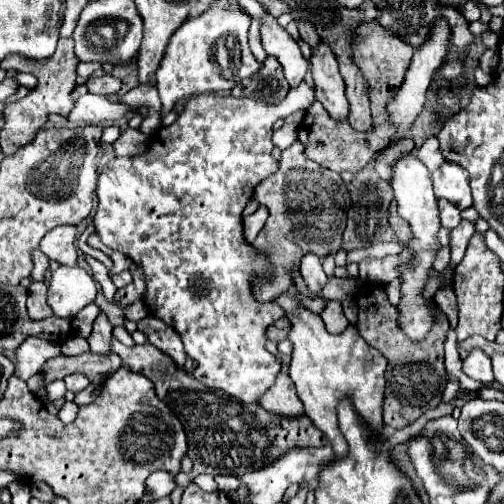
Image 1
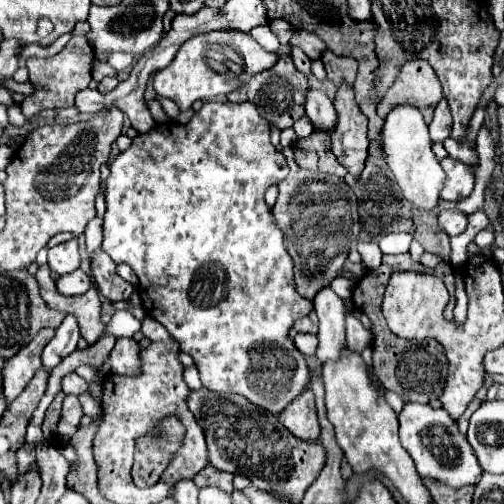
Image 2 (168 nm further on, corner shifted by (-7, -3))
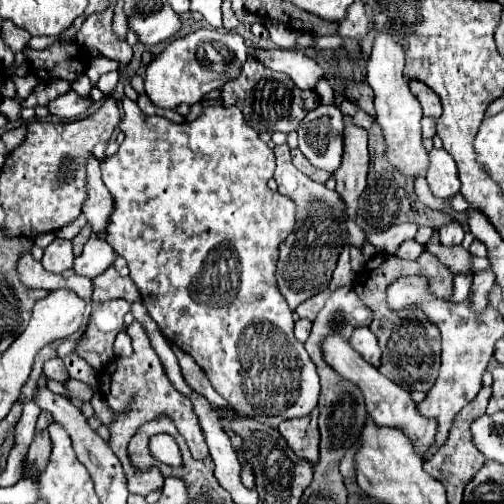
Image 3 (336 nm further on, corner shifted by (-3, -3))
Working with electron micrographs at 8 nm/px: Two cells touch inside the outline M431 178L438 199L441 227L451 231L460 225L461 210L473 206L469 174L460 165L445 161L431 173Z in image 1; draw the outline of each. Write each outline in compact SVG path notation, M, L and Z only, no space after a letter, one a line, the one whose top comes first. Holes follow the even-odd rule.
M445 161L438 170L431 173L431 178L437 199L450 201L460 211L473 206L470 177L465 168Z
M438 199L438 211L441 227L453 230L460 225L461 211L450 201Z

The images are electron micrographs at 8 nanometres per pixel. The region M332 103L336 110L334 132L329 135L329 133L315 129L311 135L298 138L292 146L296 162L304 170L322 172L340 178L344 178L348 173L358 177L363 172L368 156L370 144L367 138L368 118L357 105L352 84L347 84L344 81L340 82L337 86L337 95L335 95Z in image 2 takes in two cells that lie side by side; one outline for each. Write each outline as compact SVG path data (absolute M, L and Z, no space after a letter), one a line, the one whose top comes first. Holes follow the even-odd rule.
M340 82L332 103L336 110L336 125L330 135L331 151L348 173L358 177L368 156L368 118L357 105L352 84Z
M313 130L311 135L298 138L292 146L296 162L304 170L322 172L344 178L347 168L339 164L331 151L332 142L329 133Z

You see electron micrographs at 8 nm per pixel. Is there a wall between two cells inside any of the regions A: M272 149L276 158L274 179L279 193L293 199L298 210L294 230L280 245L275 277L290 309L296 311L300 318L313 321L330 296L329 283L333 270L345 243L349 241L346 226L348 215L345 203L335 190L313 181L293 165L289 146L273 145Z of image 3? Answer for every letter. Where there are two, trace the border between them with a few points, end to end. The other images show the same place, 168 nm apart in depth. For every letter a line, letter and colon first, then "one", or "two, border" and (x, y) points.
A: two, border (328, 288), (320, 290), (301, 302), (296, 307), (296, 310)

